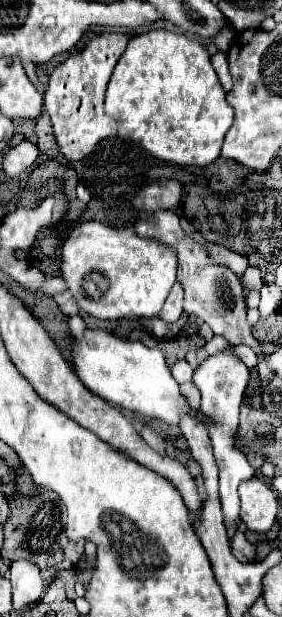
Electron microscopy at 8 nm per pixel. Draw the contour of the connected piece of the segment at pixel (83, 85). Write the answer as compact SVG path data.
M102 32L94 36L84 46L82 52L68 56L50 74L48 88L44 92L44 104L50 114L60 152L68 160L80 160L88 156L100 140L116 134L114 118L108 116L104 110L104 92L118 58L126 50L126 44L128 44L128 34Z

